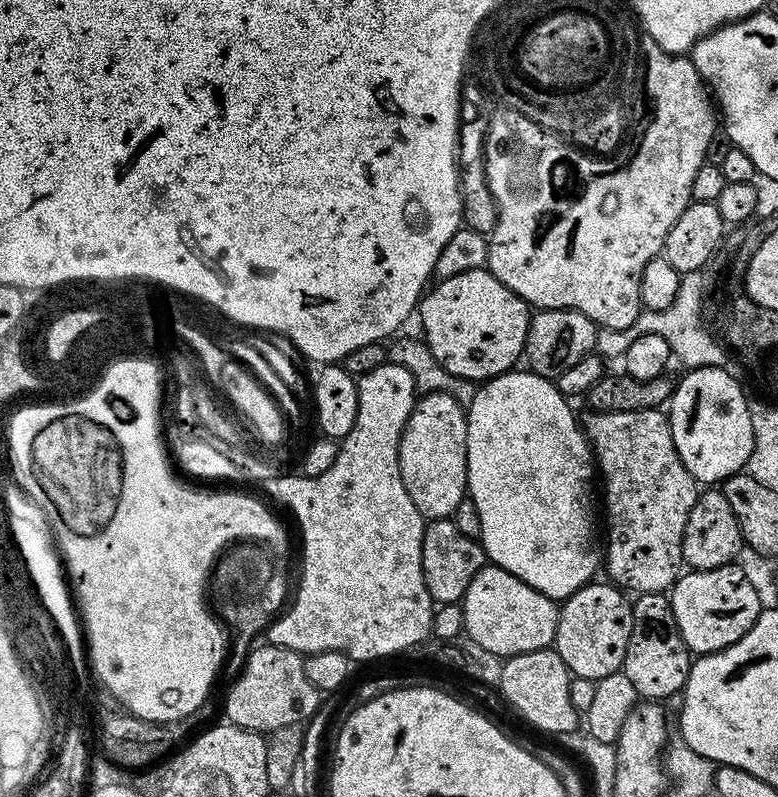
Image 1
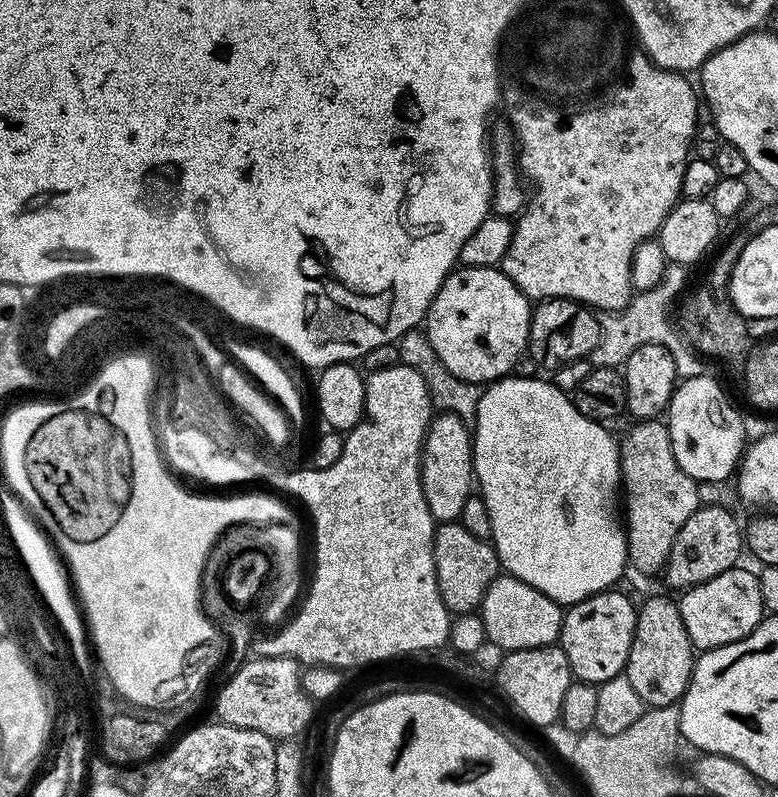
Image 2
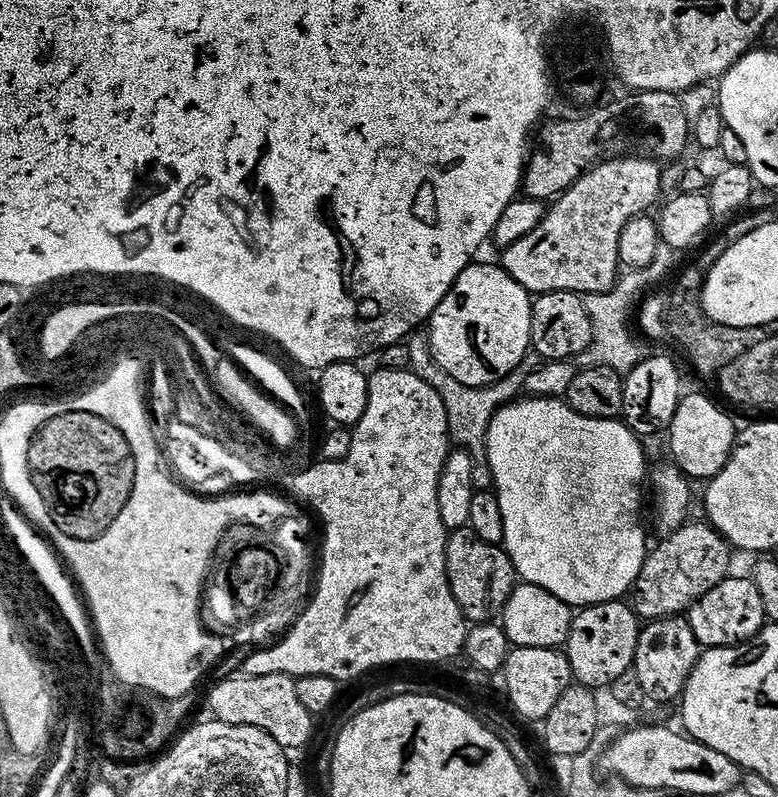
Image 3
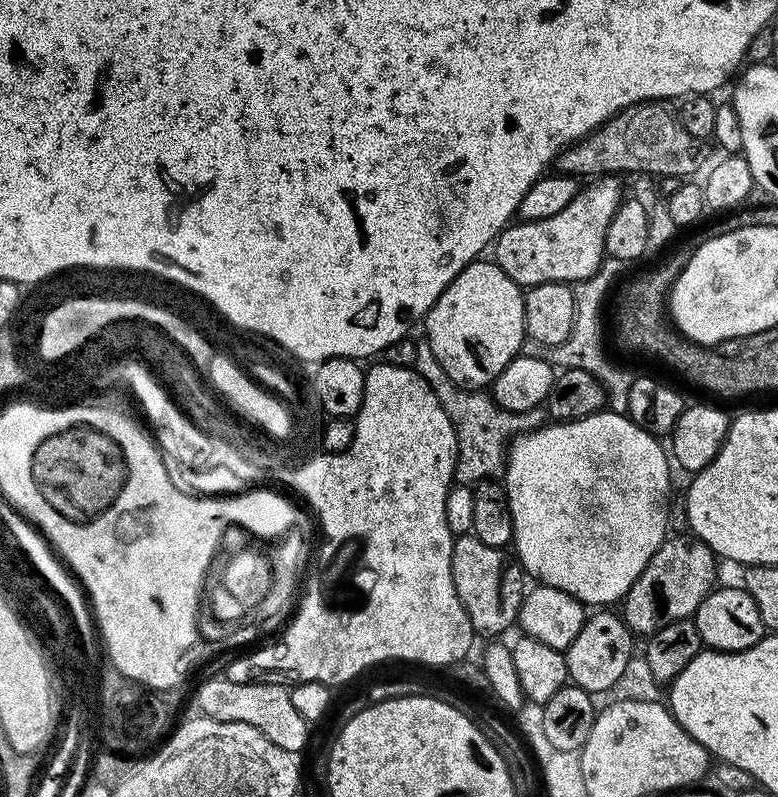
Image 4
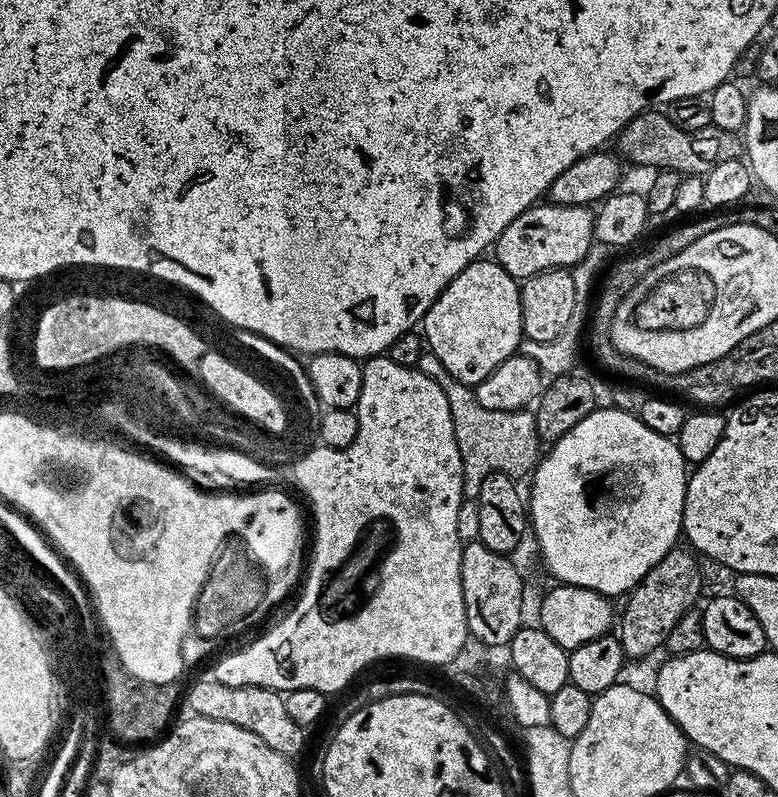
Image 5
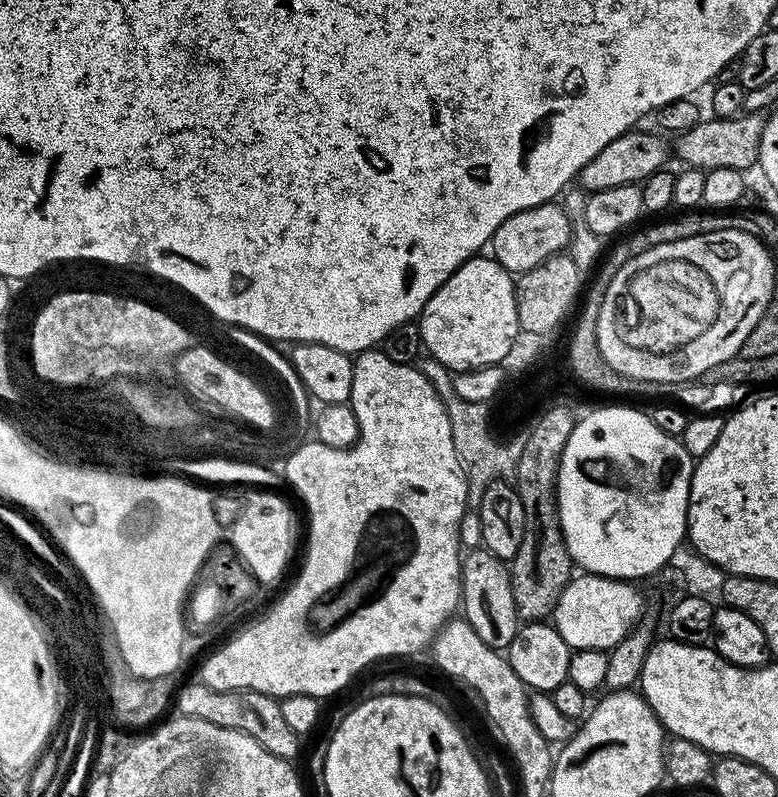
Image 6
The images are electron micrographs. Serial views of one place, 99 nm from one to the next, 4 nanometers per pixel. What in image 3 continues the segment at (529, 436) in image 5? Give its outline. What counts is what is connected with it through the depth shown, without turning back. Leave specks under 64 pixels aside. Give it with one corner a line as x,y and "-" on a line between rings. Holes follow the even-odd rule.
413,331
407,337
406,343
408,346
408,368
415,376
422,378
422,382
426,382
426,386
435,390
438,398
442,398
442,406
446,406
449,437
455,443
457,440
460,443
457,445
463,451
469,452
473,461
476,461
472,466
474,489
491,489
492,472
487,463
480,461
484,460
484,439
486,438
486,430
490,426
490,418
501,404
513,399
512,395
508,393
508,376
503,376
502,379
486,386
466,386
462,382
458,382
458,378
450,378
450,374
446,374
446,370
442,370
442,366
438,366
438,362
434,362
427,335
423,331

